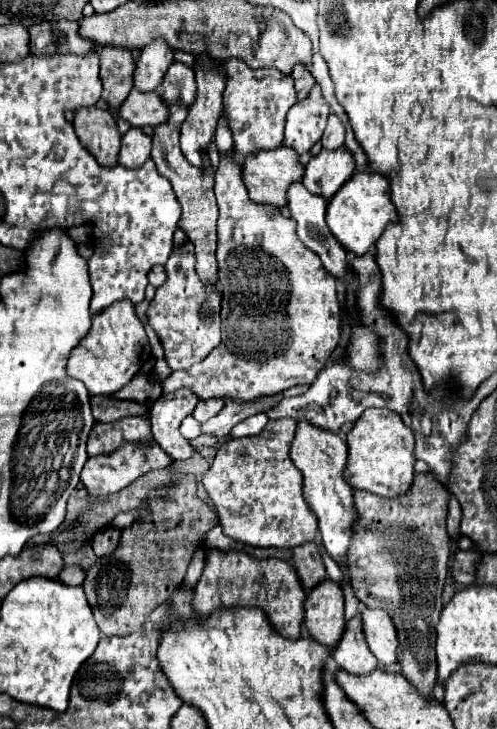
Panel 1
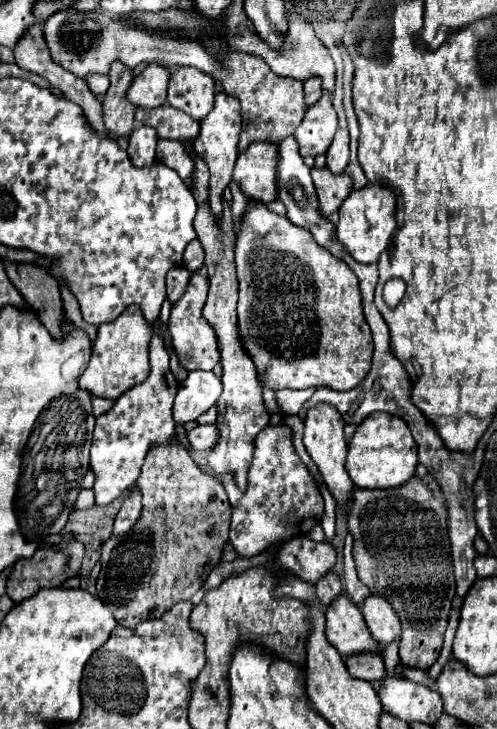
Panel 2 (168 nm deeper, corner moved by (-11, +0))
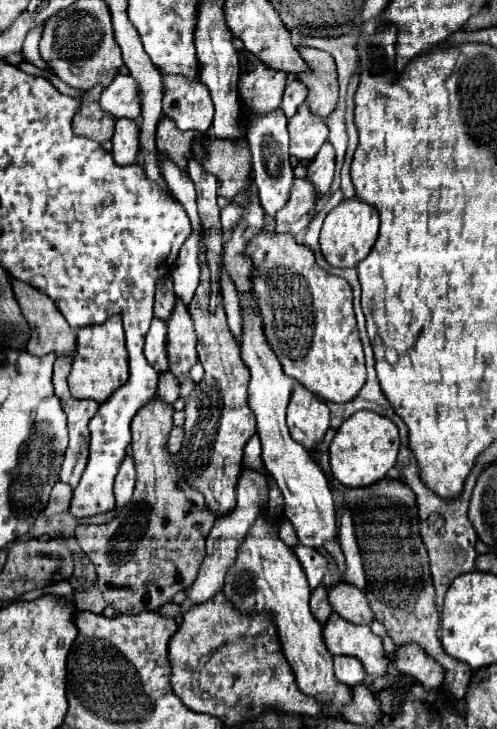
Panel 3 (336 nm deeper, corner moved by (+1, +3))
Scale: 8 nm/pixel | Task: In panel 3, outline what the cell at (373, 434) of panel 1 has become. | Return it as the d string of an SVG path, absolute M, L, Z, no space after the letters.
M362 410L360 414L352 414L352 418L348 418L348 422L344 422L338 428L336 438L330 444L332 476L350 488L370 486L372 482L382 480L388 474L388 470L396 464L398 450L400 436L396 424L390 418L384 418L382 414Z

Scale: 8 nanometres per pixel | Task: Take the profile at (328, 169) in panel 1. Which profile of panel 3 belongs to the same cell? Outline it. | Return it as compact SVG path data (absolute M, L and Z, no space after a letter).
M296 178L288 204L276 214L276 232L298 236L314 218L318 200L312 182L308 182L308 178Z

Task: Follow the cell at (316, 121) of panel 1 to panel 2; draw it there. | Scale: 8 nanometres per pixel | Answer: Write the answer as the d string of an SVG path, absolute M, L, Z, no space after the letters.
M324 93L316 105L308 107L302 123L294 131L300 143L300 155L316 157L326 153L334 139L336 129L338 129L338 117L332 107L332 95Z

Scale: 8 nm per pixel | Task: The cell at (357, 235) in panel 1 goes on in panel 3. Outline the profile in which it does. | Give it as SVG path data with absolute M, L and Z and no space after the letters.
M344 198L336 208L332 208L324 220L322 232L320 232L320 248L328 264L338 268L352 268L362 262L378 238L378 224L380 216L378 210L372 208L372 204L360 200L360 198Z

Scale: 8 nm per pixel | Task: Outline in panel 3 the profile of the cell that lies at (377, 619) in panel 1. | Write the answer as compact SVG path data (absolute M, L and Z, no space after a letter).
M340 582L338 586L334 586L328 592L328 598L330 598L332 608L342 618L346 618L348 622L352 622L352 624L366 624L366 626L372 624L374 612L372 612L372 608L370 608L370 604L368 604L368 600L366 600L362 590Z

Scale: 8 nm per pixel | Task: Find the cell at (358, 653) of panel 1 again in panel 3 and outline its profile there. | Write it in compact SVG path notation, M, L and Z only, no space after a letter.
M334 656L334 672L336 672L336 678L348 686L362 684L366 678L364 666L360 666L360 660L350 656Z

